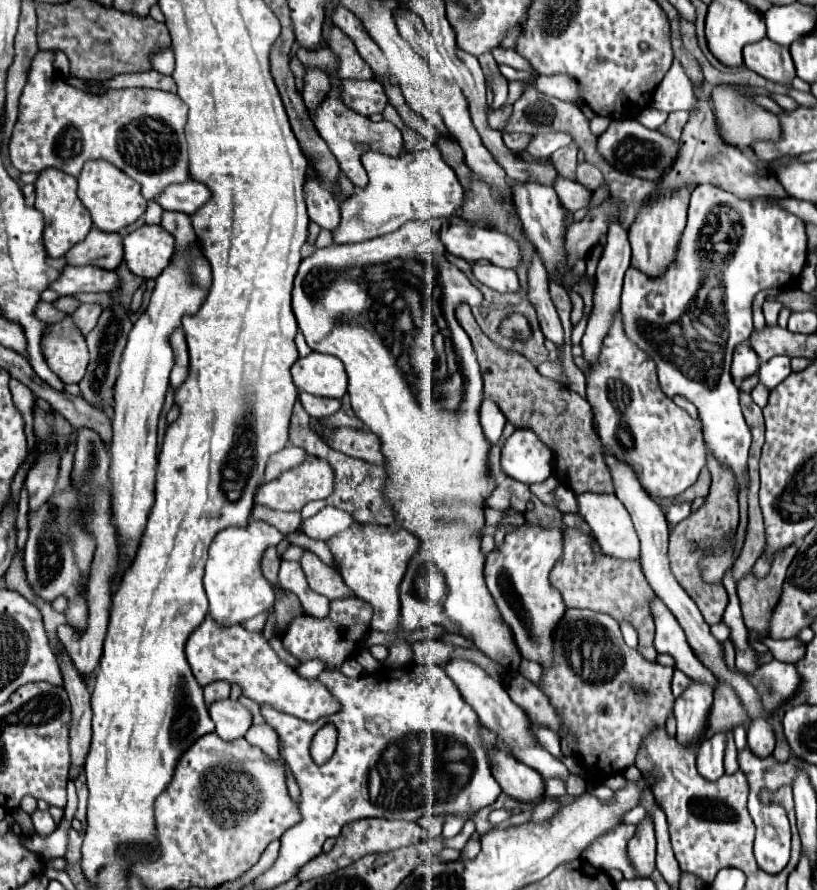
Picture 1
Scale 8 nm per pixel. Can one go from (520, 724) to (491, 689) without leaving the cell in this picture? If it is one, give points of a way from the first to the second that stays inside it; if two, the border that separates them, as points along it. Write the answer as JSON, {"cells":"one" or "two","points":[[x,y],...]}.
{"cells":"one","points":[[514,717]]}

